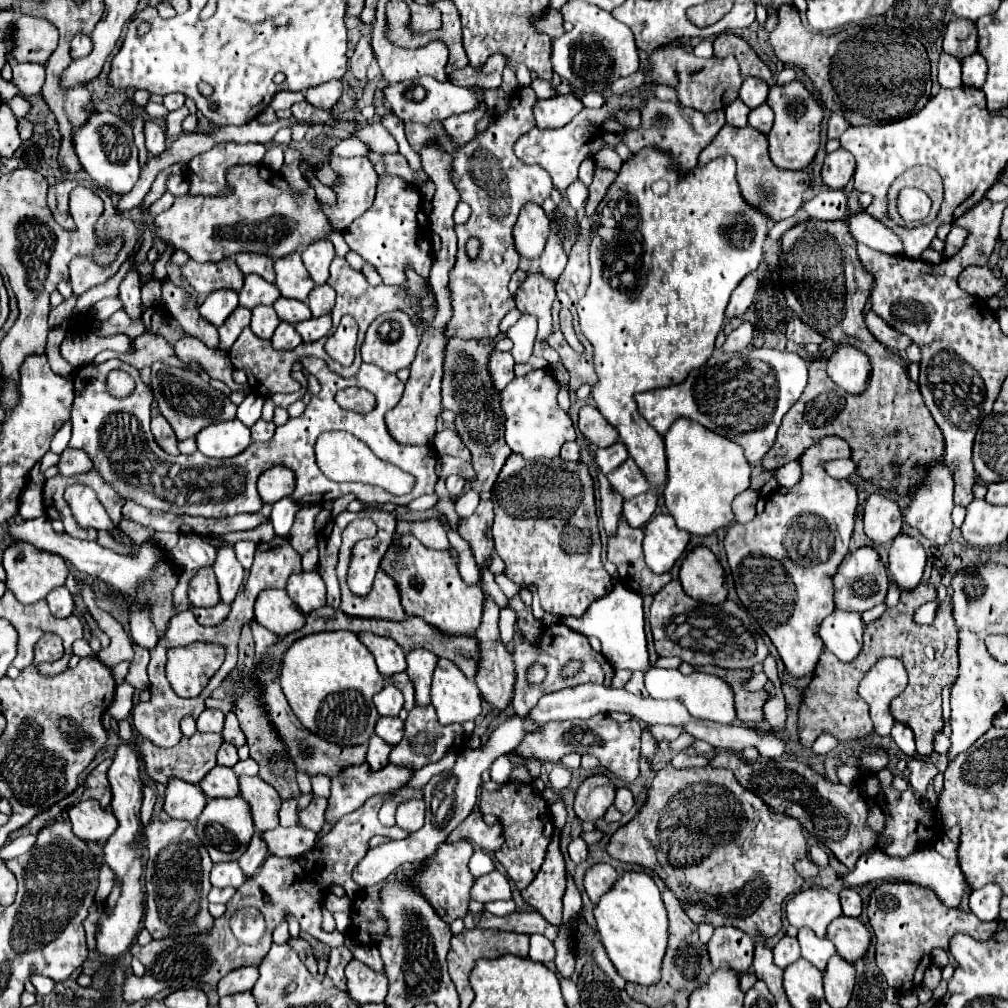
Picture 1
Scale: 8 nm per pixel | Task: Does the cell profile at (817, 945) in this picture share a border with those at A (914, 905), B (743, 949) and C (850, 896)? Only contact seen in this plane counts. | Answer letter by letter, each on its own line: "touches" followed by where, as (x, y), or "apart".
A: apart
B: apart
C: apart

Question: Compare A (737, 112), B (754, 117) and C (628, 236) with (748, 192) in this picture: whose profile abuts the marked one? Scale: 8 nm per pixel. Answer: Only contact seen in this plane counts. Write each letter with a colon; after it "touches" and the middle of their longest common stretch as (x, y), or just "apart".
A: touches (736, 126)
B: touches (757, 129)
C: touches (738, 184)

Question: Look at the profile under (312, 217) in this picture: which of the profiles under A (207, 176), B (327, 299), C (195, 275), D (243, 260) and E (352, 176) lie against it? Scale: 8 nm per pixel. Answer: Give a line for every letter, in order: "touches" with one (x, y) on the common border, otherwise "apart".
A: touches (225, 181)
B: apart
C: touches (209, 260)
D: touches (255, 252)
E: touches (324, 214)

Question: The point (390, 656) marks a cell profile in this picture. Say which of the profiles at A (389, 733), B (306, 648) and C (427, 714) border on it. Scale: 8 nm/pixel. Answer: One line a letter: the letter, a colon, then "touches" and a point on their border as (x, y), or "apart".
A: apart
B: touches (372, 656)
C: apart

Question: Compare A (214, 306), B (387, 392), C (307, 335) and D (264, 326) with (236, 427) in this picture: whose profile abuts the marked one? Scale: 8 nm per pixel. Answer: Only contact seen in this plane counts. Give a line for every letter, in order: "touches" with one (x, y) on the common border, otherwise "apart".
A: apart
B: touches (224, 457)
C: apart
D: apart

